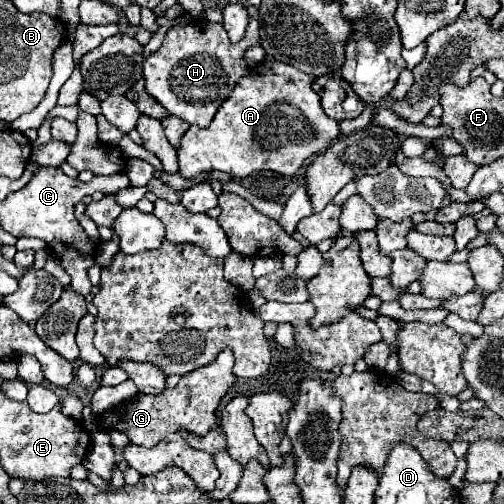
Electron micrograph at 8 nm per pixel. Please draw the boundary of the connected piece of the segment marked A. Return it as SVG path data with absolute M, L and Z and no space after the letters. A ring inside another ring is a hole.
M261 61L249 69L251 75L243 77L233 93L223 101L219 113L213 117L207 129L191 125L181 139L179 147L179 173L183 177L195 177L205 171L225 171L235 177L247 177L255 171L275 171L281 175L295 175L309 157L323 153L339 135L339 123L329 119L319 103L319 95L311 89L313 77L285 65L281 61Z

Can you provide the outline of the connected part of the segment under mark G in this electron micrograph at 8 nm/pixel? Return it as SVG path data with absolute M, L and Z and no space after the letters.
M225 349L207 367L195 369L193 373L183 375L177 387L167 389L161 395L137 393L131 399L107 409L101 417L95 419L97 431L125 433L131 443L143 445L143 447L153 447L159 441L163 441L165 435L177 433L177 431L205 435L205 431L211 431L211 427L215 425L215 411L219 407L221 397L227 393L227 389L235 381L235 375L231 369L233 369L233 353L231 349Z

